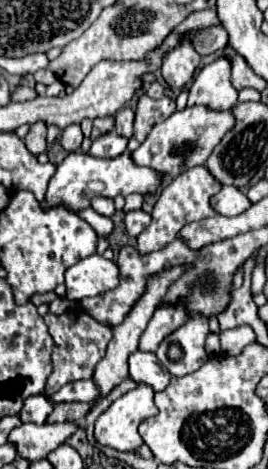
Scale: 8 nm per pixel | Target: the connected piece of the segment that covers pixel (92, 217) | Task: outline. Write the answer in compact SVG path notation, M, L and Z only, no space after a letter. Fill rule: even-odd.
M86 208L84 212L78 212L78 216L80 216L82 220L86 220L86 222L96 230L96 234L98 234L98 236L106 236L106 234L110 234L110 232L112 232L112 228L114 228L110 218L106 218L106 216L102 216L102 214L94 212L92 208Z

